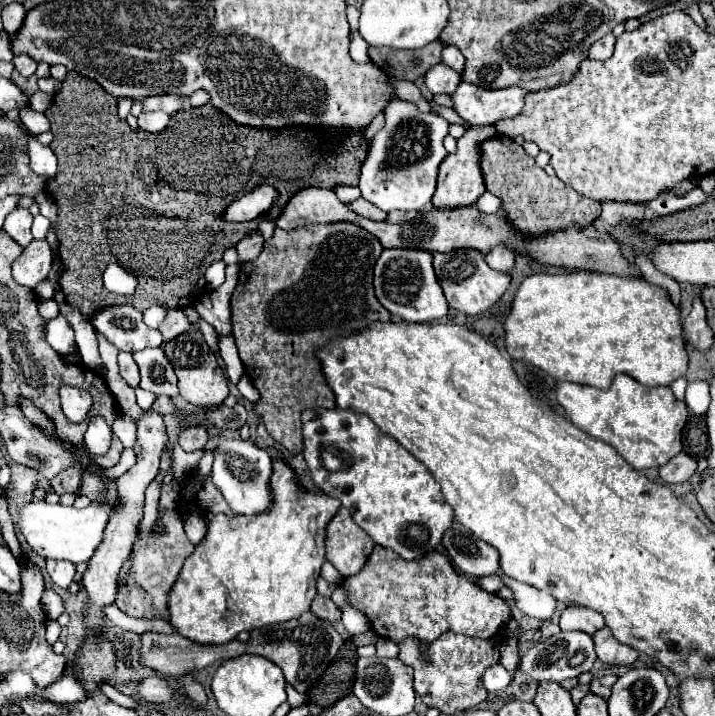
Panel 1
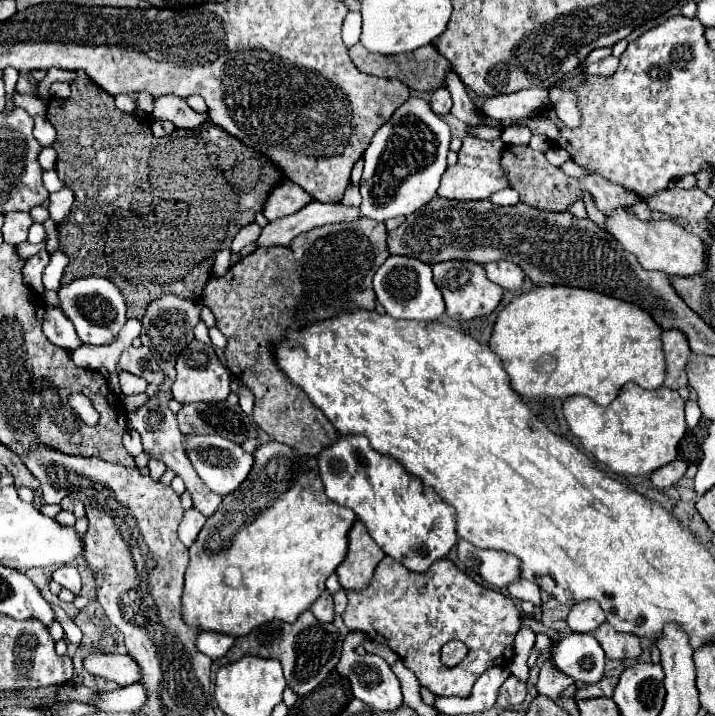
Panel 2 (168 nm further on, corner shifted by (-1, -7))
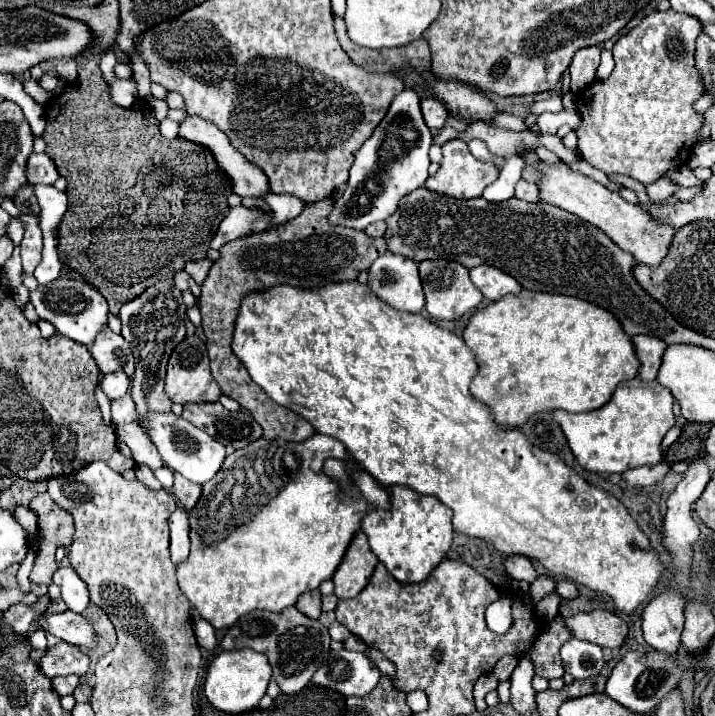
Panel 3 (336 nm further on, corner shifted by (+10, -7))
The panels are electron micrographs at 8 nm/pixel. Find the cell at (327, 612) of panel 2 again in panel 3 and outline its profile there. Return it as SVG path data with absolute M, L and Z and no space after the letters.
M312 590L312 592L306 592L298 598L296 602L296 608L306 614L308 618L318 618L320 612L322 612L322 598L320 598L320 592L318 590Z

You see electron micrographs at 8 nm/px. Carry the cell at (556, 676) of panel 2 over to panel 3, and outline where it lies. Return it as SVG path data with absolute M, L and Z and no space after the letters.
M554 618L548 624L548 628L536 638L530 658L532 658L534 666L536 666L536 674L538 676L542 676L546 680L562 678L564 670L562 670L562 662L560 662L558 650L568 638L572 638L572 634L566 630L562 618Z

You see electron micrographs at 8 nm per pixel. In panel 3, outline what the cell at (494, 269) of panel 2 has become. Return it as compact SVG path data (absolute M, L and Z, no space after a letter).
M480 264L470 270L470 278L474 286L484 294L488 300L502 300L506 294L518 294L522 286L502 270L496 270L494 266Z

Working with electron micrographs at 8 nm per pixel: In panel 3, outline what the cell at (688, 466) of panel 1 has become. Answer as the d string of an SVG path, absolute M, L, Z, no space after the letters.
M660 462L660 464L654 464L654 466L640 466L640 468L632 468L628 472L624 472L624 480L632 486L652 486L652 484L658 484L664 480L664 476L668 474L670 466Z

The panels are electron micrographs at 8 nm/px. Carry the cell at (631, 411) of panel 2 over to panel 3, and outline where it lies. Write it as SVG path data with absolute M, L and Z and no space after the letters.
M632 378L618 384L610 402L592 412L564 412L554 410L552 416L560 424L576 462L590 472L624 474L626 470L658 464L662 460L662 438L674 426L672 414L672 392L654 382L644 382L642 378Z

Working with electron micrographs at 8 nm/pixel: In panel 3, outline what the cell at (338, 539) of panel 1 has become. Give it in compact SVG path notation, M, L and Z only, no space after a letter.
M358 532L344 554L344 560L340 562L338 570L332 576L334 594L338 598L352 598L358 592L362 592L376 564L378 564L378 558L372 554L366 536Z

